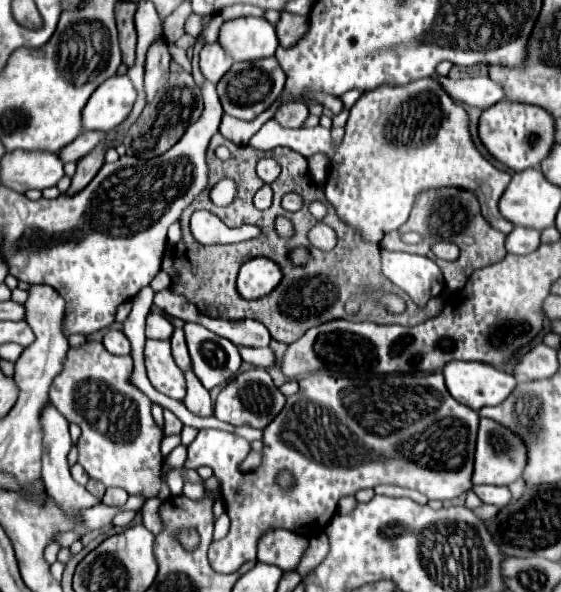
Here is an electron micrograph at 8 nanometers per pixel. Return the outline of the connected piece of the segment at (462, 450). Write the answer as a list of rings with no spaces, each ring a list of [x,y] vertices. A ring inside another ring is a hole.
[[[441,372],[425,376],[387,374],[363,382],[353,378],[333,378],[329,374],[309,374],[299,380],[299,392],[287,398],[287,404],[281,410],[281,414],[277,414],[277,418],[273,418],[273,422],[265,428],[261,468],[257,468],[255,472],[241,472],[239,466],[250,450],[250,443],[241,436],[213,428],[199,430],[197,438],[187,447],[184,467],[196,470],[198,466],[209,466],[213,470],[213,476],[219,480],[225,510],[231,518],[229,534],[223,540],[213,542],[209,548],[211,552],[209,562],[215,572],[229,574],[239,570],[239,566],[249,560],[255,562],[257,542],[267,530],[283,528],[303,536],[315,536],[323,532],[337,510],[337,502],[343,496],[355,494],[361,488],[395,484],[419,490],[429,500],[451,500],[471,490],[473,484],[509,486],[521,476],[527,464],[527,450],[521,438],[489,418],[481,418],[479,424],[479,414],[467,408],[465,404],[459,404],[449,394]],[[283,470],[289,470],[295,480],[291,488],[281,488],[277,484],[277,474]]]

